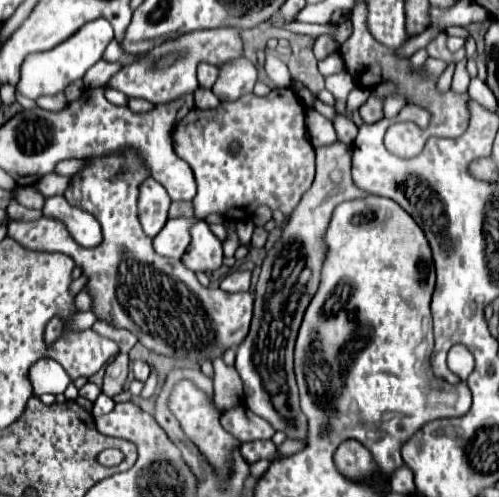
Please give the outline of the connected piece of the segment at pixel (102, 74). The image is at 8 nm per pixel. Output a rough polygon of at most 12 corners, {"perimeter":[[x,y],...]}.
{"perimeter":[[101,59],[87,71],[85,86],[105,86],[121,70],[119,62]]}

